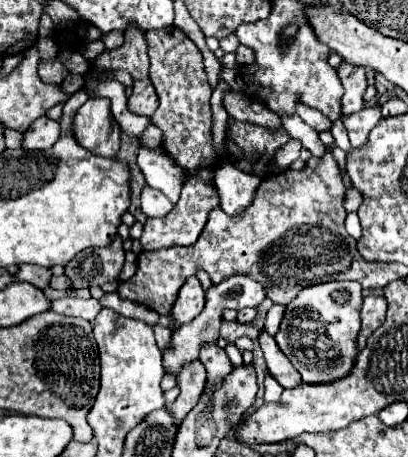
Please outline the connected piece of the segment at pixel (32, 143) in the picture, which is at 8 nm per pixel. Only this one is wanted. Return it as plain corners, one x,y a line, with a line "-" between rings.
44,115
42,119
36,119
30,125
30,129
24,133
24,149
32,149
32,151
50,149
58,141
60,133
62,133
60,123

